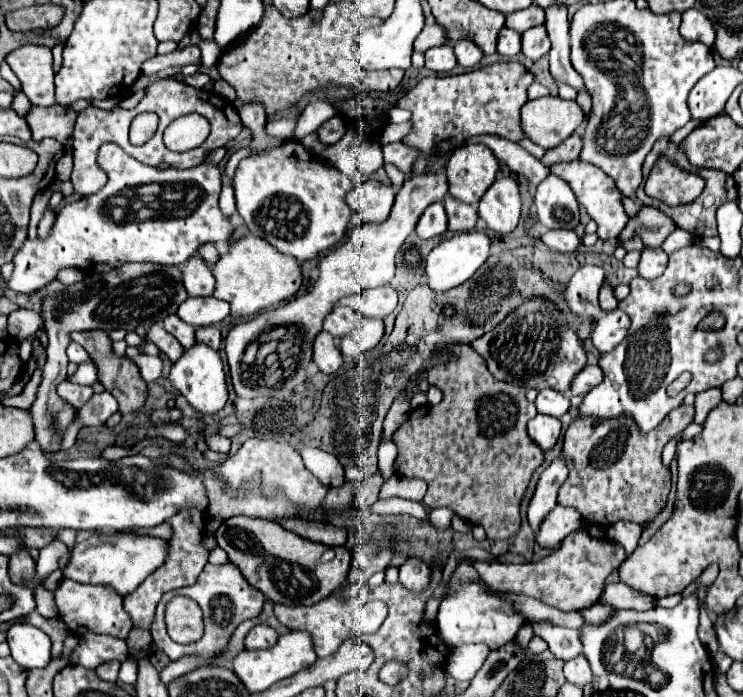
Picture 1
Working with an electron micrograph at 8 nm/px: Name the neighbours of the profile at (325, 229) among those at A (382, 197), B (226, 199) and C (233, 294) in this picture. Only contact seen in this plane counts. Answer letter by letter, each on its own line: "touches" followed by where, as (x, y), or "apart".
A: touches (347, 200)
B: touches (234, 198)
C: touches (275, 248)

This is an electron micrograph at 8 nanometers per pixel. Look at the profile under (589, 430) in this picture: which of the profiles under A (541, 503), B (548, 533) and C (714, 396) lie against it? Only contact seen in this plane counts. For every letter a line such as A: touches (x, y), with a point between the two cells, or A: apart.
A: touches (565, 480)
B: touches (575, 509)
C: touches (694, 412)

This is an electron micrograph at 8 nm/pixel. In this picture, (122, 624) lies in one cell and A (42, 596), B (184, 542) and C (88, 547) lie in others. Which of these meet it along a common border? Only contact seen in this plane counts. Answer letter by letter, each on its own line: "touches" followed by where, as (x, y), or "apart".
A: touches (55, 603)
B: touches (127, 612)
C: touches (95, 583)

